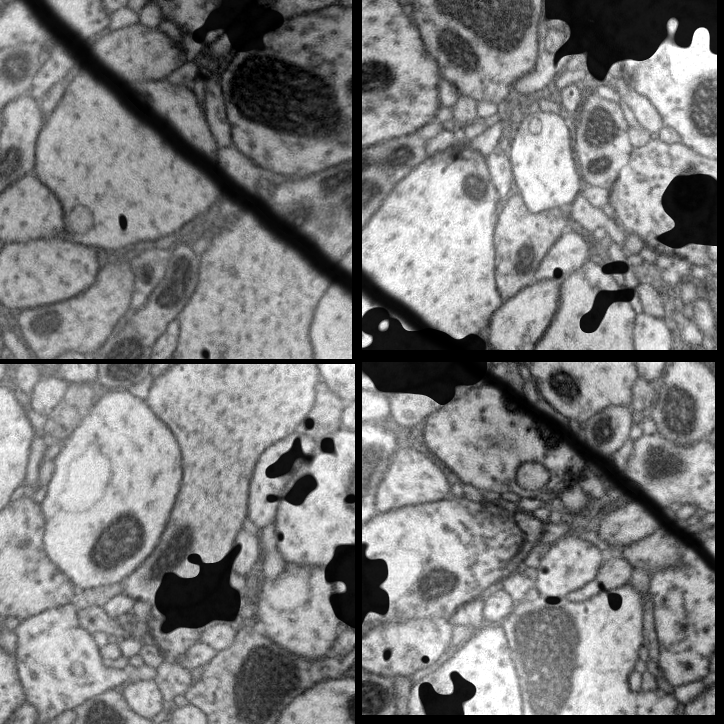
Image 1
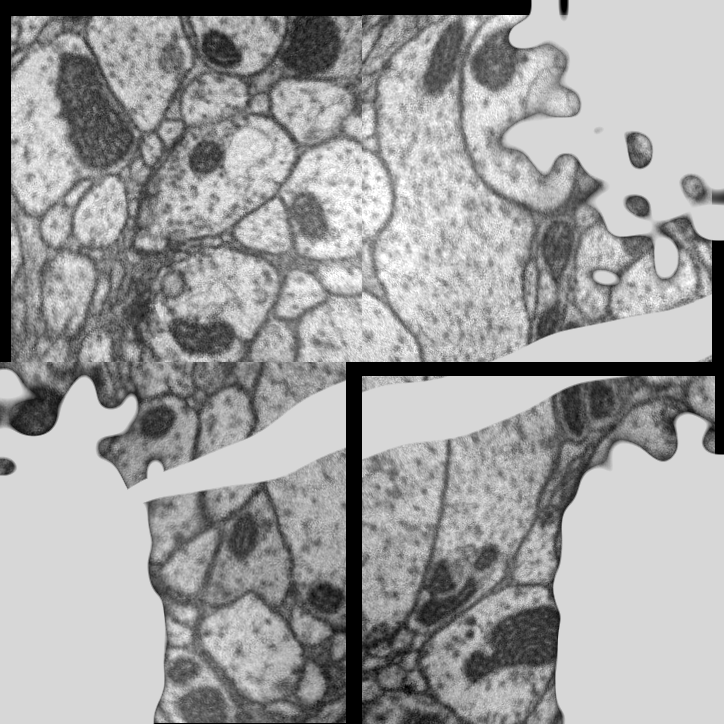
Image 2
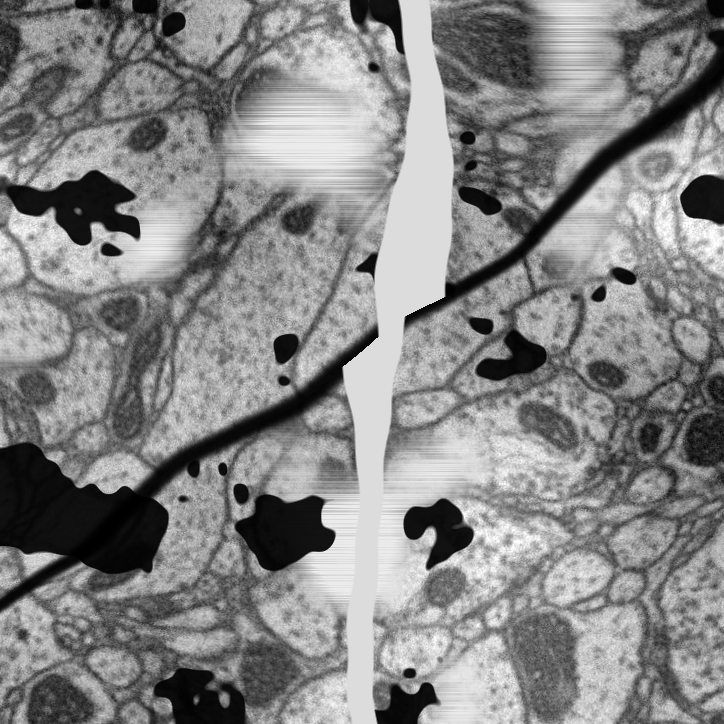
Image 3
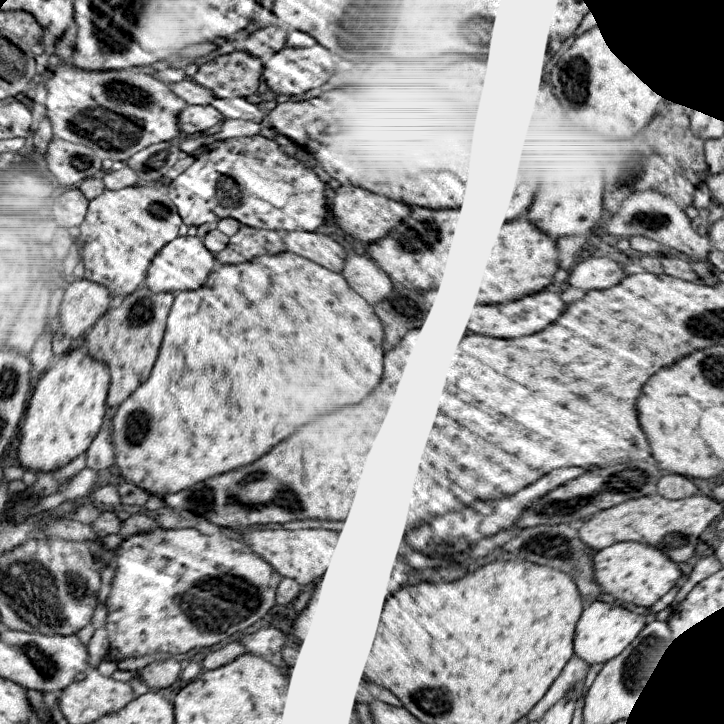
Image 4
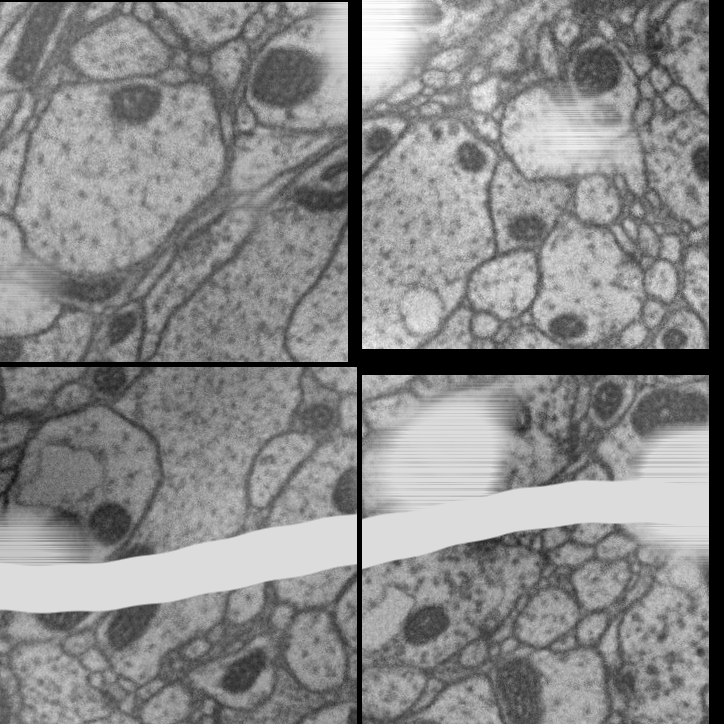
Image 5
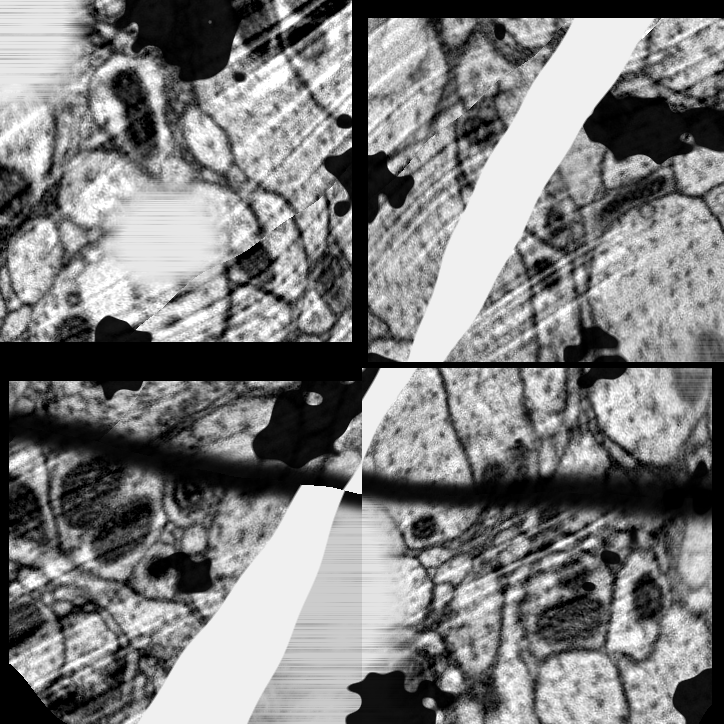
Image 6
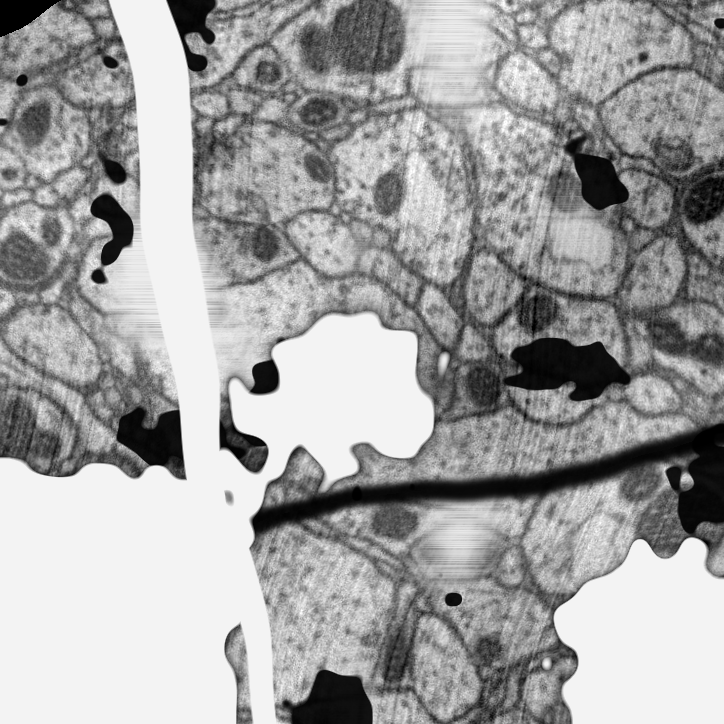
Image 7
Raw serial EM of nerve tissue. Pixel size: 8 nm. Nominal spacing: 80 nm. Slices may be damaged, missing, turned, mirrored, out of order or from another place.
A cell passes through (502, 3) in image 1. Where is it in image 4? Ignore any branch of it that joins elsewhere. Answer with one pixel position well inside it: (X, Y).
(46, 585)

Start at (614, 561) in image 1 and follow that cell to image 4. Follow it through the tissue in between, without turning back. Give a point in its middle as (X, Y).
(271, 39)

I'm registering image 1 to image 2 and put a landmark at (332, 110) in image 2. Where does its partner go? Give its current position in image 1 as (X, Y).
(282, 602)

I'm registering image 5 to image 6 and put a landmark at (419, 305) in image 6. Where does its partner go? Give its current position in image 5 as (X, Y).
(254, 351)

